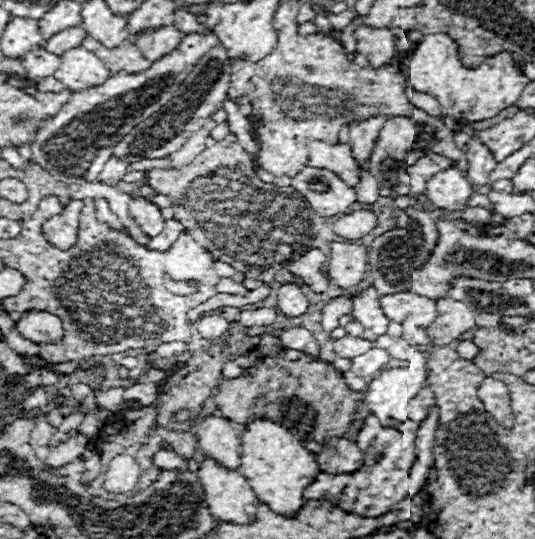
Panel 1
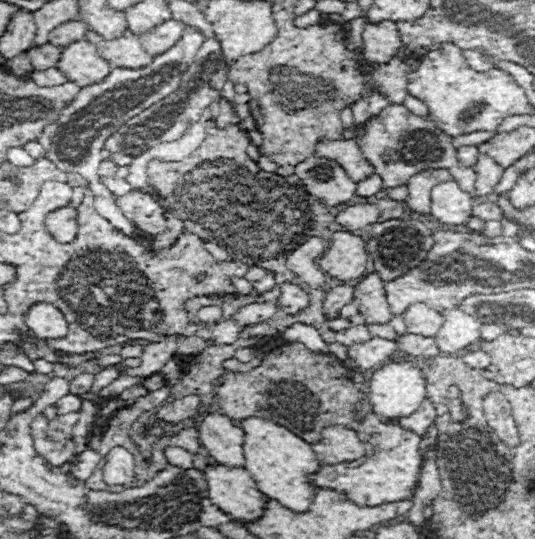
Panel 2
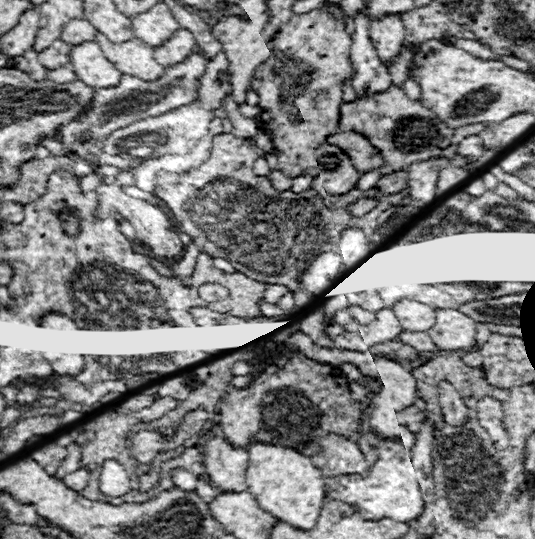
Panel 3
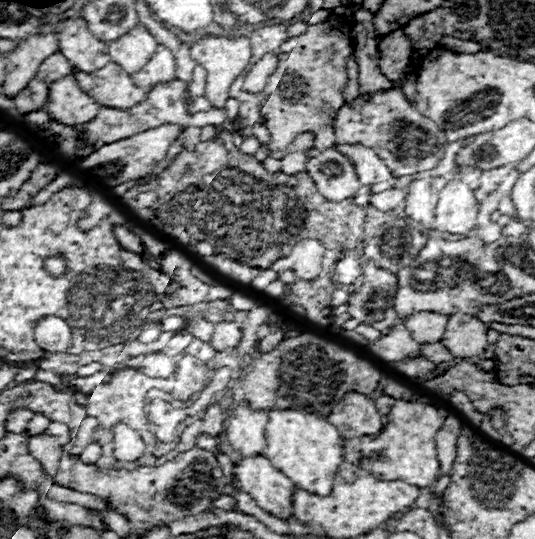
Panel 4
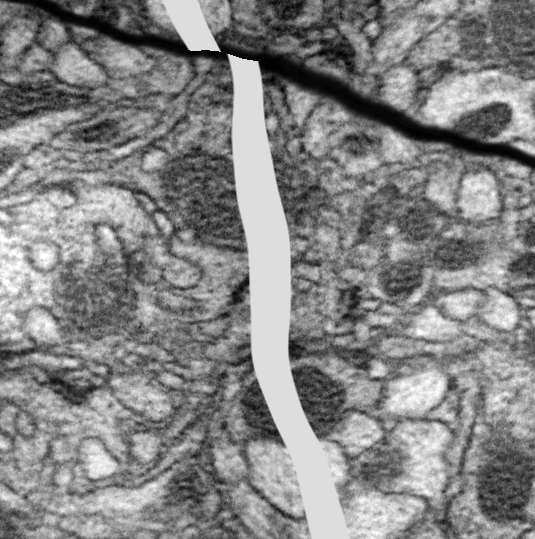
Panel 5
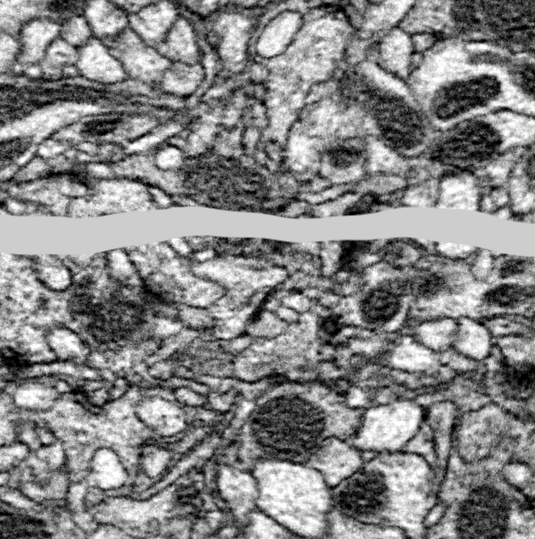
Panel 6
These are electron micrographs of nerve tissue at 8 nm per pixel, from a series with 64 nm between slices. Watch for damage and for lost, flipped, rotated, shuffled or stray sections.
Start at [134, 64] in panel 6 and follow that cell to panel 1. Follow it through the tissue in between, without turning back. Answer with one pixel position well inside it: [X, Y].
[127, 58]

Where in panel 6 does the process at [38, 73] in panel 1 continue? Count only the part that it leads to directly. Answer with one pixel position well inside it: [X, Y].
[59, 56]

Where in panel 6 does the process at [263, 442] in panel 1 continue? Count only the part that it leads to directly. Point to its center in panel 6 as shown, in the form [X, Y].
[297, 497]

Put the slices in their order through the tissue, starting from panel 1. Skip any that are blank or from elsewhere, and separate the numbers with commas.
1, 2, 3, 4, 5, 6

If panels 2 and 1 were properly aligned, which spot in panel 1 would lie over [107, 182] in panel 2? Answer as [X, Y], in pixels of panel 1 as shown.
[108, 192]

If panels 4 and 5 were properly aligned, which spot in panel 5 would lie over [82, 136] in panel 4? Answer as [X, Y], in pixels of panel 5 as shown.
[87, 94]

